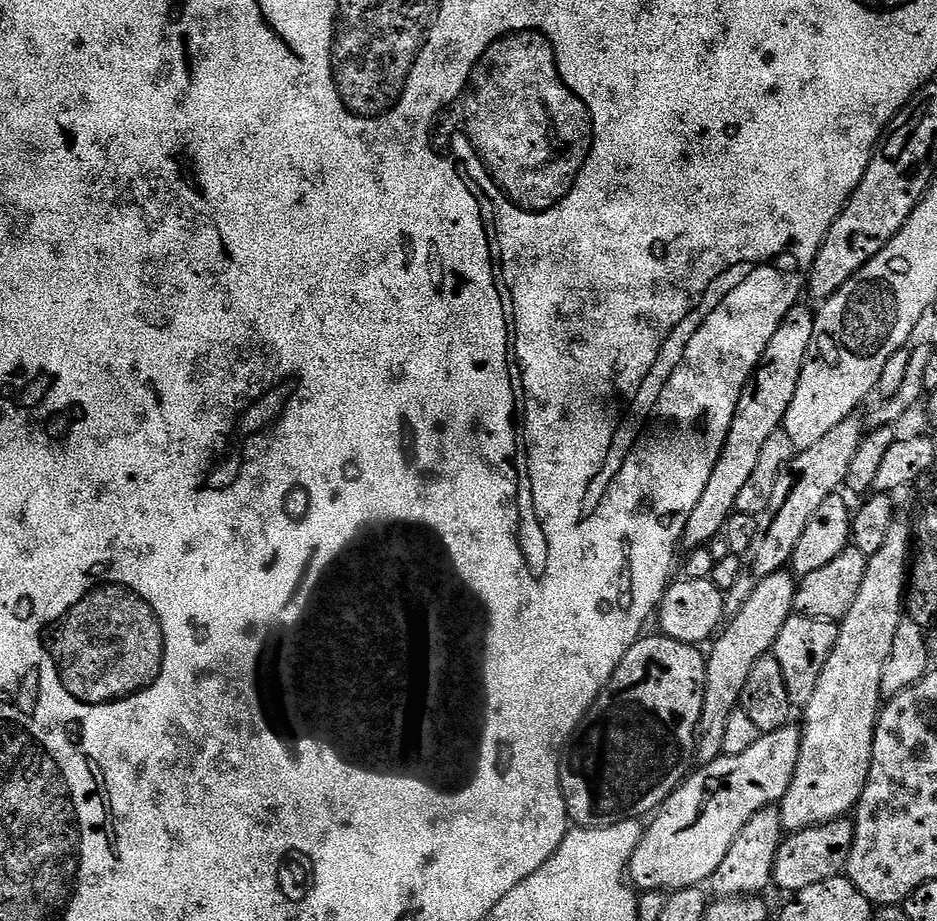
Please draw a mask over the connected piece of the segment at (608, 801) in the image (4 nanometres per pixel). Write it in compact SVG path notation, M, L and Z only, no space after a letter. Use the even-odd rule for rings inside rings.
M645 634L634 642L634 646L630 646L630 650L626 650L618 670L614 670L611 682L604 688L603 695L599 700L592 703L592 709L580 721L580 726L571 737L560 762L560 789L568 807L568 819L573 825L581 828L601 828L602 826L614 826L623 820L640 820L644 818L647 812L649 814L655 813L664 803L664 800L687 780L690 769L693 767L691 764L694 764L698 729L704 713L704 691L706 690L708 661L705 653L699 651L701 649L695 644L683 644L663 634L656 634L656 636Z

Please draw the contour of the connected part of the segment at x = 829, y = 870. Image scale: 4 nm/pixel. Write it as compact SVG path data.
M841 818L791 833L781 843L774 858L772 884L788 892L787 894L795 894L806 890L806 886L814 886L818 882L826 882L841 875L848 866L850 850L854 846L855 829L856 825L851 819Z

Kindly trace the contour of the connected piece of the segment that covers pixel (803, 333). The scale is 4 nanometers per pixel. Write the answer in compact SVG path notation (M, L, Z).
M798 302L788 311L786 318L782 318L782 326L774 330L774 338L770 338L758 366L750 374L742 390L742 398L738 398L734 422L730 422L730 434L726 434L722 454L718 458L718 463L714 465L714 474L710 474L710 482L706 482L706 491L703 492L702 498L698 498L698 506L694 506L694 510L687 515L686 530L683 531L681 540L685 549L691 550L709 545L712 542L710 540L715 536L717 539L723 533L724 525L736 512L738 494L746 487L746 481L755 469L758 457L762 454L762 445L766 443L766 438L770 438L770 434L774 434L774 430L782 427L786 410L790 410L790 402L794 402L794 390L798 390L798 378L802 378L804 359L808 356L808 347L814 338L815 321L813 309L808 309L804 302Z

